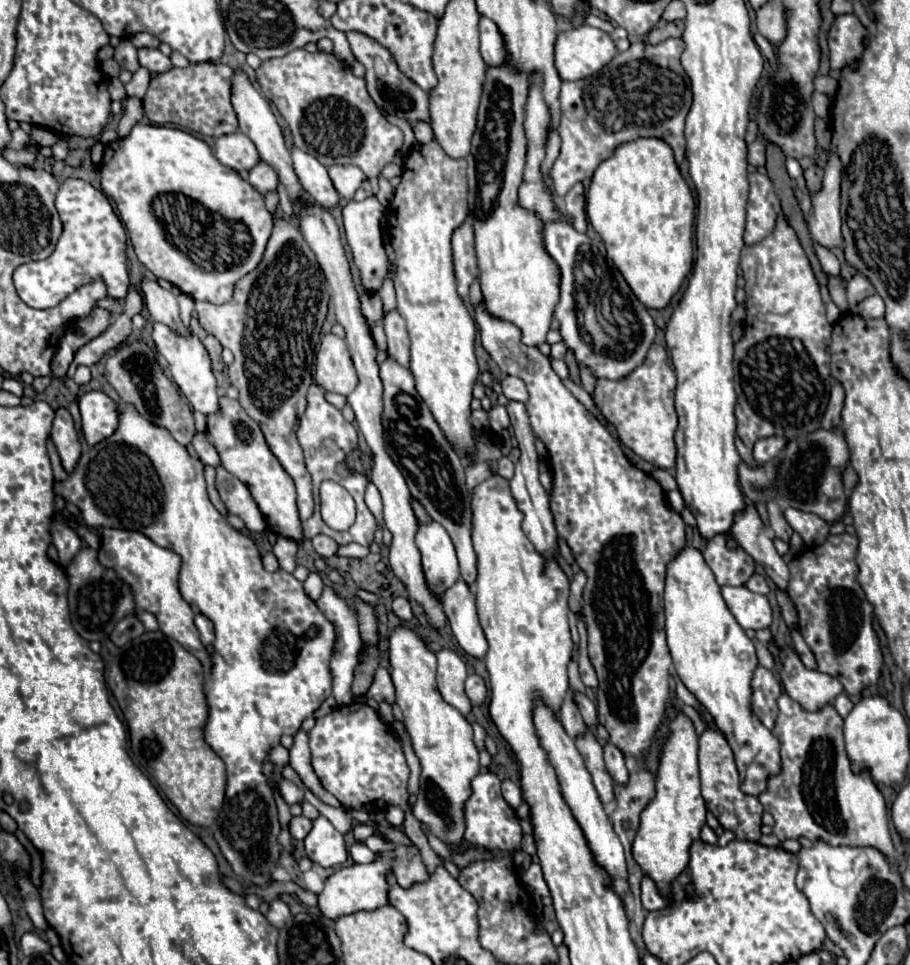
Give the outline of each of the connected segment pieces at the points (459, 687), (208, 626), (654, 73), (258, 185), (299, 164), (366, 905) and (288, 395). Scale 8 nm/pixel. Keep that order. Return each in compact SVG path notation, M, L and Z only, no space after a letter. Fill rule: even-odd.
M439 650L437 656L437 686L445 702L455 706L461 714L471 712L471 700L467 698L463 686L467 678L465 662L453 650Z
M197 614L197 616L195 616L195 626L197 626L197 630L199 630L199 636L201 636L201 644L203 644L203 646L211 646L213 638L215 638L211 620L209 620L207 616L203 616L203 614Z
M669 38L661 44L635 42L595 76L561 84L559 136L563 142L561 156L551 170L551 180L559 198L563 198L575 182L591 178L595 168L611 156L615 146L639 136L665 140L673 148L677 162L683 160L683 124L691 108L691 86L679 64L681 52L681 38Z
M259 162L247 176L249 184L259 192L259 194L267 194L267 192L277 192L277 174L265 164Z
M297 148L291 152L291 156L293 156L295 172L297 172L305 192L323 208L333 210L341 202L341 196L335 192L335 186L331 184L327 168L317 158L313 158L311 154L301 152Z
M397 844L393 850L385 850L385 852L377 852L375 860L369 864L351 864L347 868L341 868L337 872L333 872L327 882L323 892L319 894L319 910L327 916L337 920L339 916L345 914L353 914L353 912L361 912L361 910L377 910L381 906L387 906L387 892L391 890L391 884L387 882L387 876L395 874L397 884L401 888L411 888L413 884L419 882L427 882L429 880L429 872L427 866L423 864L423 858L417 850L415 844L411 846L403 846Z
M277 216L261 264L237 282L233 298L221 306L195 302L201 326L235 354L235 362L227 370L229 380L239 390L239 404L261 426L267 446L277 460L281 460L283 470L293 478L301 520L311 516L313 496L311 476L303 462L303 450L295 438L295 426L299 420L297 410L305 410L305 394L313 382L311 368L319 332L327 314L327 302L327 280L315 260L315 254L303 240L299 226ZM251 292L253 348L249 350L245 346L245 322Z

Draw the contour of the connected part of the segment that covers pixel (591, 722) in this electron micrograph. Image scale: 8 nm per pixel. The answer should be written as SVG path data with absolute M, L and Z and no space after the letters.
M573 690L573 696L575 696L575 704L577 704L577 708L579 708L585 724L589 728L593 728L597 724L597 708L595 708L595 704L585 694L581 694L577 690Z

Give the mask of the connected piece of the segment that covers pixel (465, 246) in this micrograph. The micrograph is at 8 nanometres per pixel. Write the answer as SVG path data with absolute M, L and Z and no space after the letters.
M469 222L461 224L453 232L453 266L459 296L469 296L469 286L477 276L477 258L473 246L473 228Z

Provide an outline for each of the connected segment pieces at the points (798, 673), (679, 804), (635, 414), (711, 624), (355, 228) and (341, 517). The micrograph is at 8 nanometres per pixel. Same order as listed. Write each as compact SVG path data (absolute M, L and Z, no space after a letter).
M779 646L777 660L781 664L779 674L785 692L805 710L815 712L821 706L831 704L835 696L843 692L843 684L839 684L833 676L809 670L793 646Z
M681 712L671 724L671 736L663 746L657 772L657 794L641 814L641 826L633 842L633 856L647 876L651 876L663 896L669 896L671 880L687 866L689 846L699 838L705 824L707 806L699 790L697 768L697 734L693 722Z
M653 344L639 368L619 380L599 380L595 382L593 400L603 412L603 416L617 428L621 442L631 448L637 456L651 462L657 468L675 466L675 372L669 364L663 346Z
M715 534L707 540L703 554L693 546L683 546L667 564L665 632L677 676L703 702L735 752L741 790L759 796L767 786L767 778L779 772L779 742L751 714L751 674L757 666L755 646L735 624L735 616L731 616L719 588L743 586L755 574L755 560L741 546L729 548L727 540L729 534Z
M375 196L365 198L363 202L347 202L343 206L343 222L345 222L345 234L347 242L351 246L355 264L361 274L361 282L369 292L377 292L383 284L383 278L387 274L387 254L383 248L383 238L381 238L381 216L383 216L383 206Z
M325 480L321 484L321 516L333 530L347 530L355 522L355 500L337 482Z

